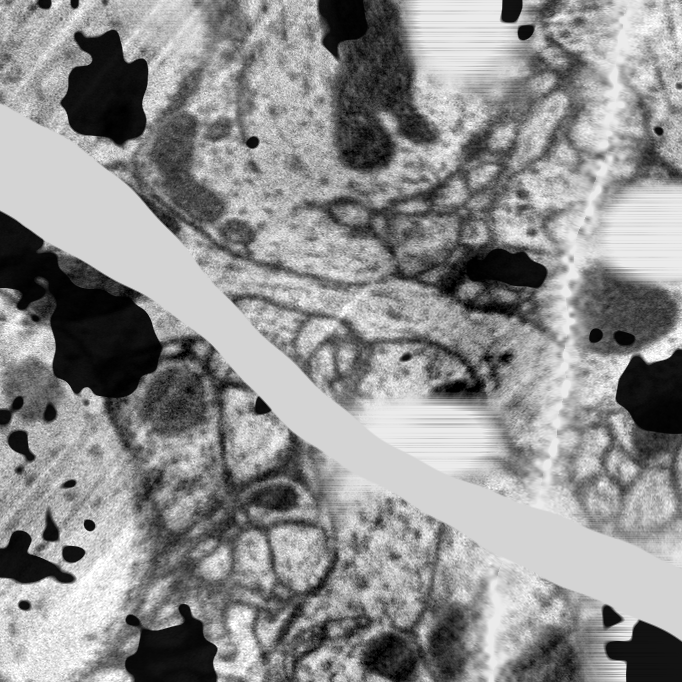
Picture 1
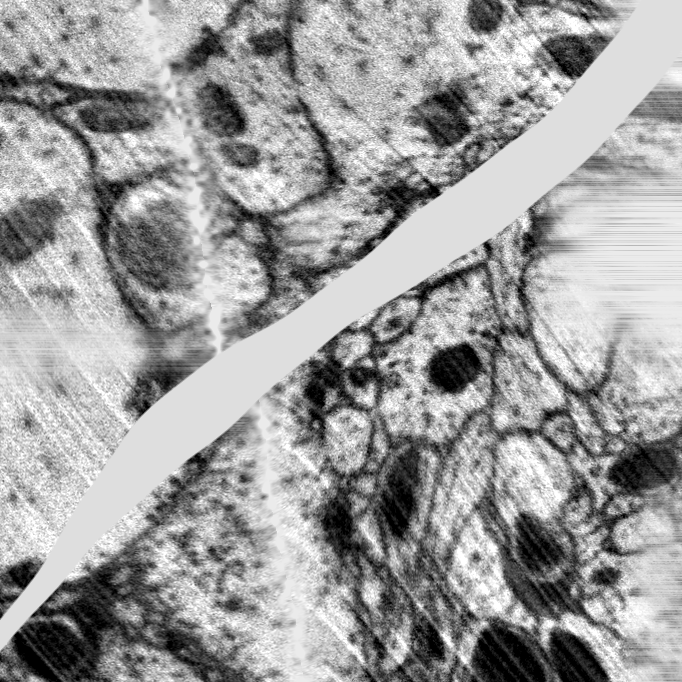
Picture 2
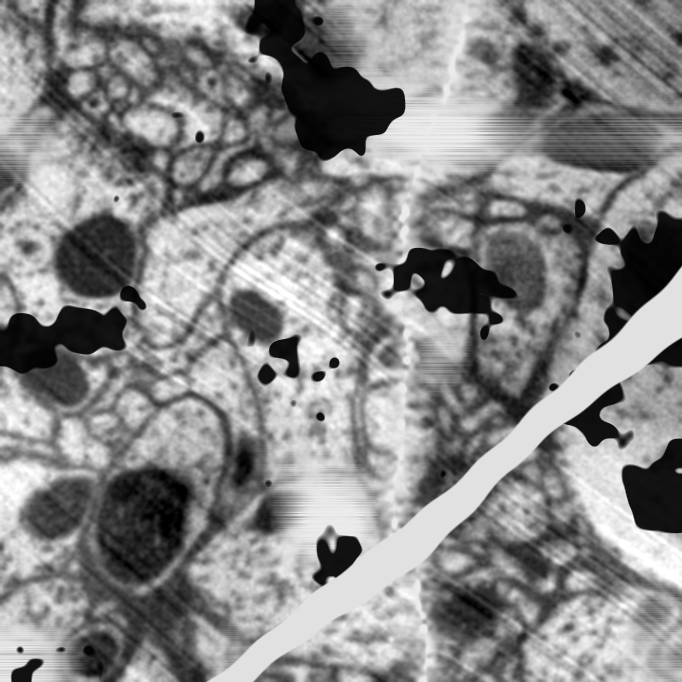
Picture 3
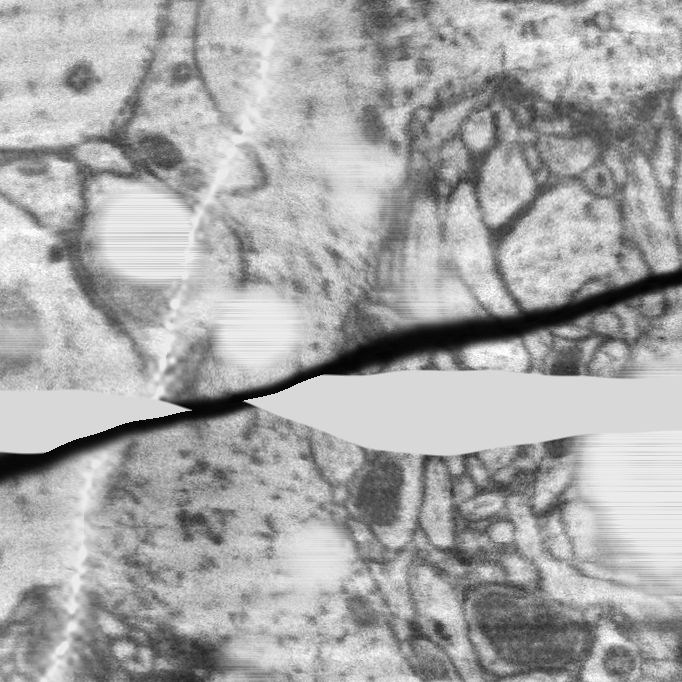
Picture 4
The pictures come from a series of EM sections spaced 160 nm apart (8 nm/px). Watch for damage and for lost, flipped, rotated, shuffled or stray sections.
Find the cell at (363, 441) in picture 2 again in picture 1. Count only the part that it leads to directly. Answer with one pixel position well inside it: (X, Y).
(302, 558)

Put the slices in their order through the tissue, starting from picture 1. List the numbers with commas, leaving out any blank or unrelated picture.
1, 3, 2, 4

